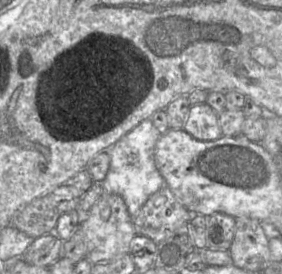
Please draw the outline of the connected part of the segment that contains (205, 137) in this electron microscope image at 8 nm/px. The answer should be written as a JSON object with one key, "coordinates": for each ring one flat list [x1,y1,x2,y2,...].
{"coordinates":[[207,103,191,105,183,129,203,141,216,140,223,135,218,114]]}

